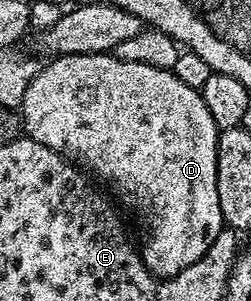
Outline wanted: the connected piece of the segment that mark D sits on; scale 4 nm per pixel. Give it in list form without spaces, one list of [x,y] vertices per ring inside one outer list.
[[[113,53],[54,56],[50,61],[53,62],[46,69],[45,66],[38,68],[35,79],[31,79],[31,83],[21,100],[19,116],[24,132],[33,141],[43,143],[51,151],[64,157],[66,161],[88,171],[94,178],[97,176],[98,182],[106,181],[110,189],[108,192],[118,202],[121,200],[123,204],[130,205],[141,216],[142,223],[149,228],[149,245],[140,246],[139,252],[141,260],[153,272],[154,277],[158,279],[174,277],[187,271],[187,267],[199,263],[199,259],[203,259],[203,255],[215,243],[215,239],[221,234],[223,228],[221,208],[219,207],[219,191],[217,190],[217,135],[219,130],[215,119],[211,119],[211,111],[207,111],[207,103],[203,103],[200,92],[187,87],[187,83],[179,83],[177,76],[168,69],[145,65],[143,62],[124,61],[114,56]]]

